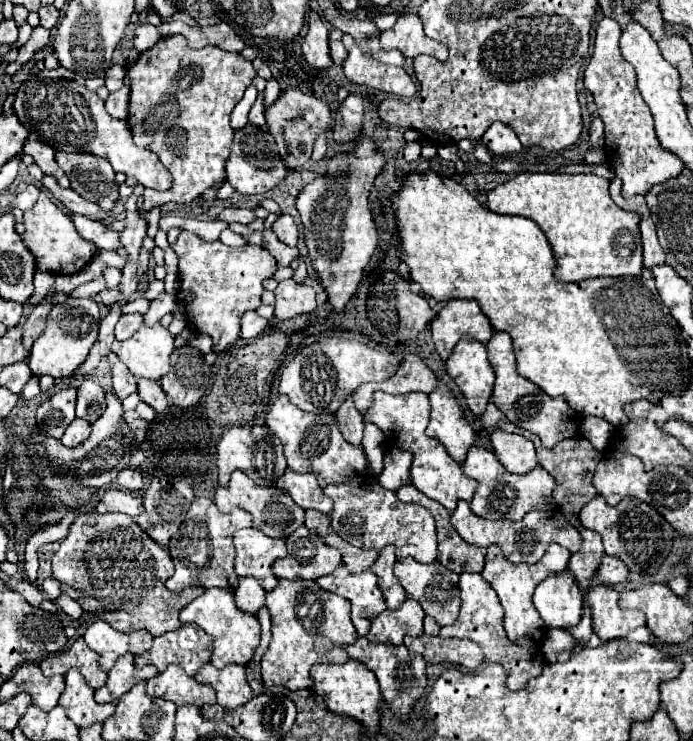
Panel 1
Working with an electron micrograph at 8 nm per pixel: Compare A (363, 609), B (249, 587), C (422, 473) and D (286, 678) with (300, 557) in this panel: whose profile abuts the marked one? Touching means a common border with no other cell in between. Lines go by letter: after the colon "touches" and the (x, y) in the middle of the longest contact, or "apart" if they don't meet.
A: touches (329, 573)
B: apart
C: apart
D: touches (296, 580)

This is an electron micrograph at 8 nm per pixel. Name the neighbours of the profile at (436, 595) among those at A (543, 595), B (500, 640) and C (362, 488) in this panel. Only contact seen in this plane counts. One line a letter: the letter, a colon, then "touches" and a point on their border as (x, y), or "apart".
A: apart
B: touches (460, 603)
C: touches (416, 560)

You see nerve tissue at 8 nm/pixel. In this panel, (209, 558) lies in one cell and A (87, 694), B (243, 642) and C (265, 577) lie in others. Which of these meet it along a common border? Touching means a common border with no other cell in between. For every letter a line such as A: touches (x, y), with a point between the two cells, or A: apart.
A: apart
B: touches (220, 588)
C: touches (235, 549)

